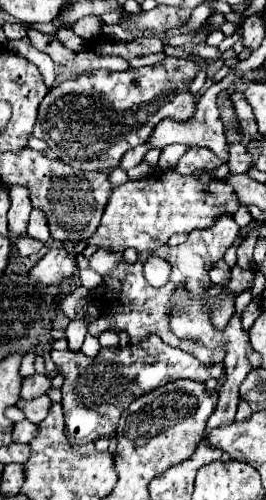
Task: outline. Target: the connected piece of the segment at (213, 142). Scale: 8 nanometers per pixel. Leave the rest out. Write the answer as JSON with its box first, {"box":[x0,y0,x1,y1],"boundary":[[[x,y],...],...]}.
{"box":[149,75,235,163],"boundary":[[[227,75],[227,77],[221,79],[219,83],[211,85],[211,87],[199,97],[199,101],[197,101],[197,111],[195,111],[195,117],[193,117],[191,121],[185,121],[185,123],[177,123],[177,121],[171,121],[171,119],[161,121],[161,123],[155,127],[155,131],[153,131],[153,135],[151,135],[151,139],[149,139],[149,145],[151,145],[151,147],[165,147],[165,145],[171,145],[171,143],[185,143],[185,145],[189,145],[189,147],[199,145],[199,147],[211,149],[211,151],[221,159],[221,163],[227,163],[227,145],[229,145],[229,143],[227,143],[227,139],[225,139],[225,131],[223,131],[223,123],[221,123],[221,119],[219,119],[219,111],[217,111],[215,99],[217,99],[217,95],[219,95],[221,91],[225,91],[233,81],[235,81],[235,79],[229,79],[229,75]]]}

